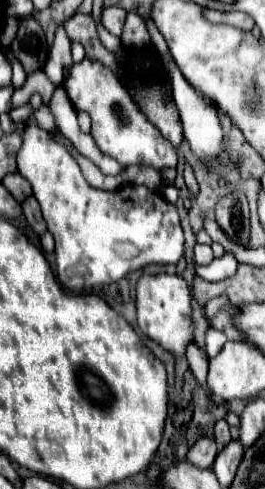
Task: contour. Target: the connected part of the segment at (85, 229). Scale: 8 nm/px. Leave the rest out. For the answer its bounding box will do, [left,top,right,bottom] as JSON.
[18,117,184,291]

